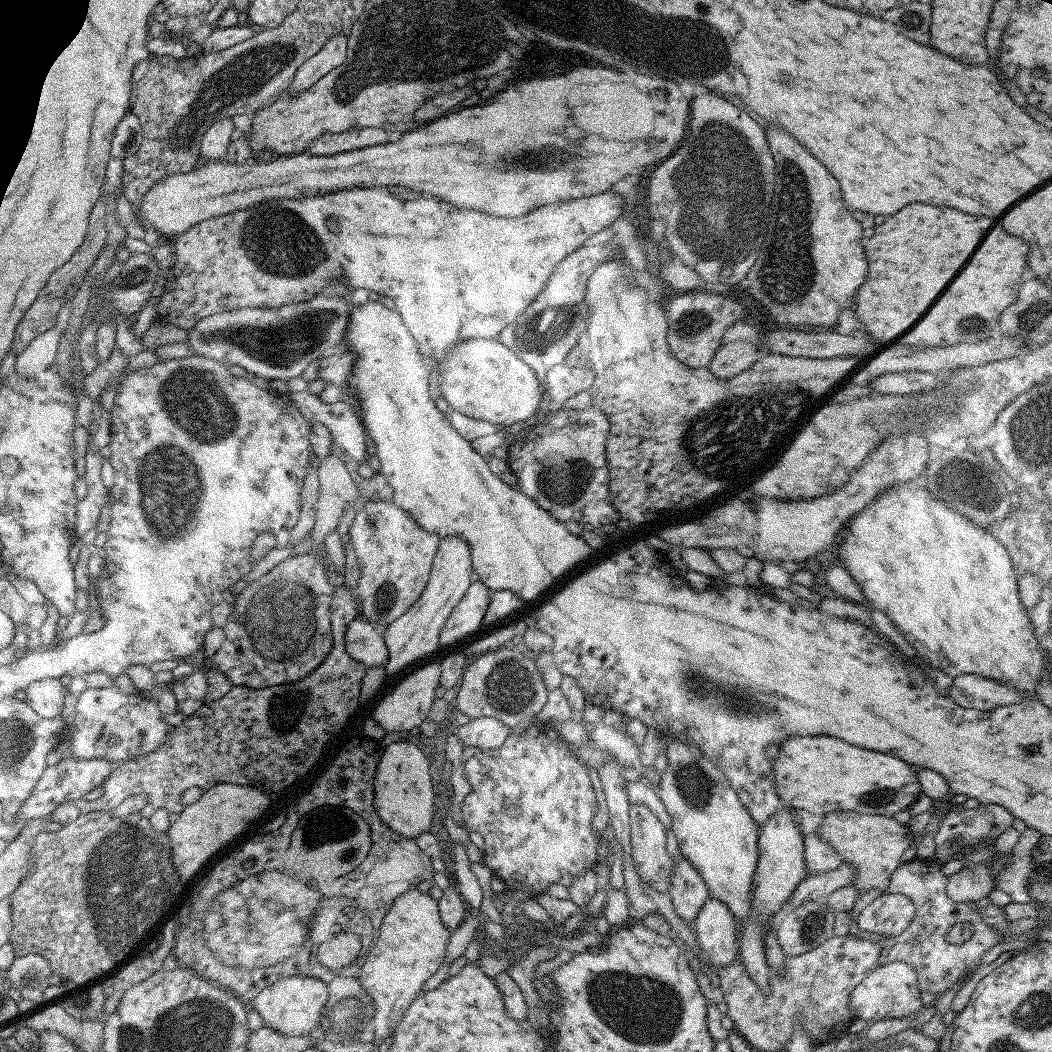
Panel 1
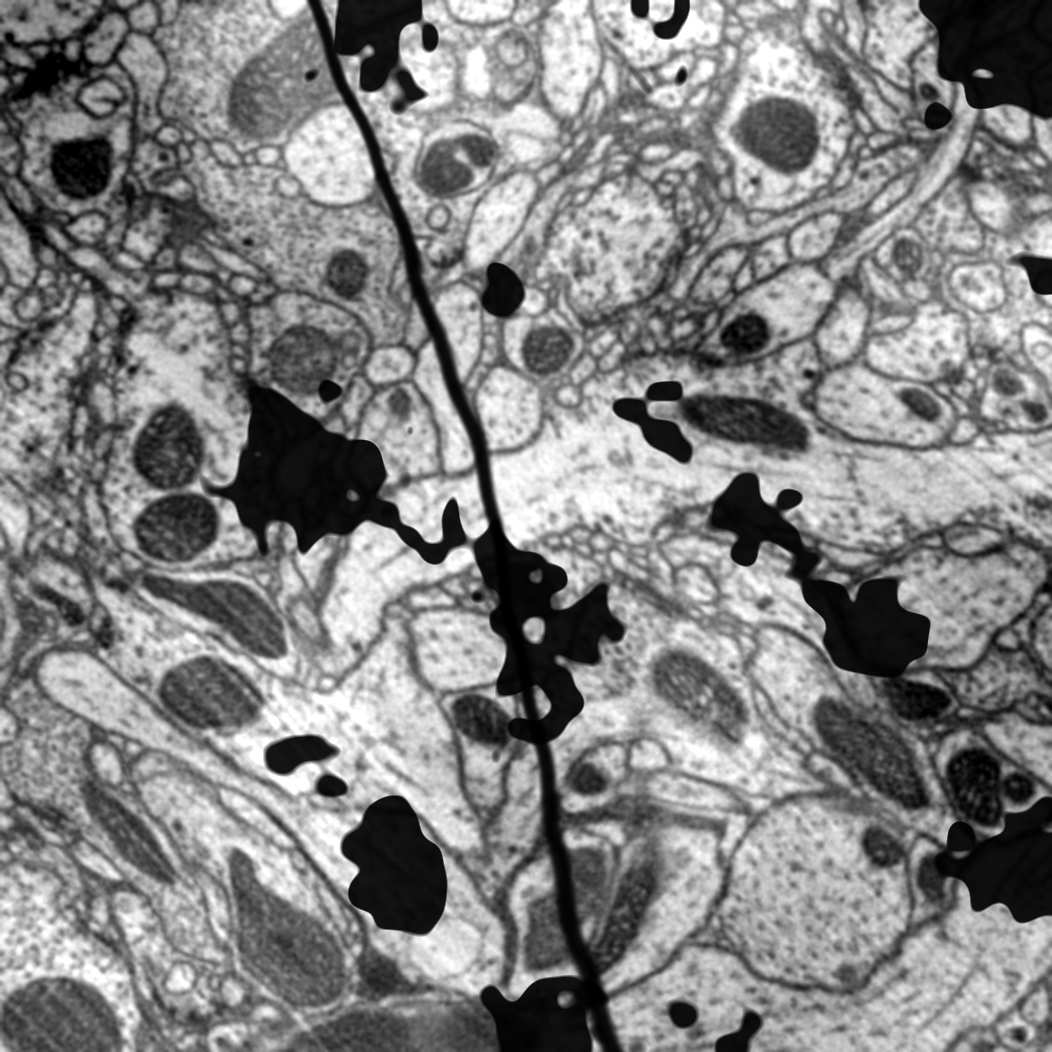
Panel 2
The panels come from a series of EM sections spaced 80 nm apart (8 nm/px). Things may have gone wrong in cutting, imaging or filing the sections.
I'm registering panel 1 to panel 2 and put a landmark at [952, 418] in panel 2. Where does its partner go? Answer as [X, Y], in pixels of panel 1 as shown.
[921, 796]

